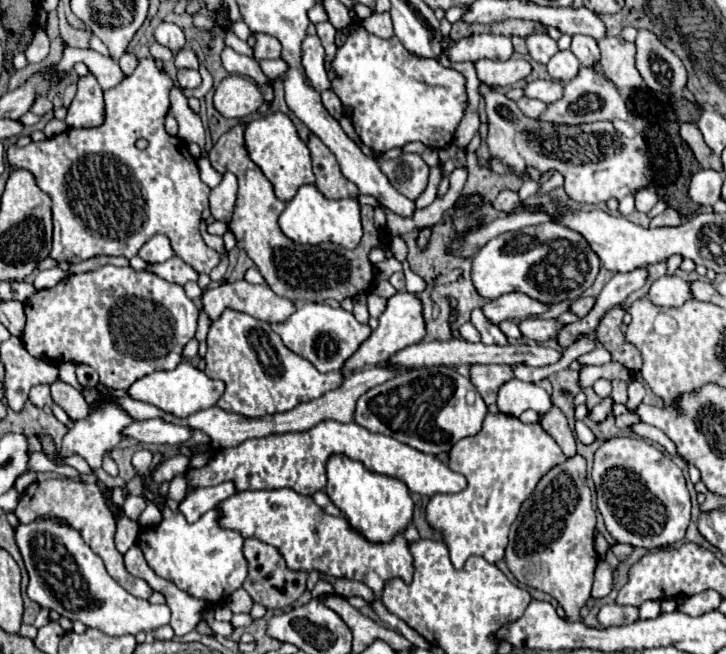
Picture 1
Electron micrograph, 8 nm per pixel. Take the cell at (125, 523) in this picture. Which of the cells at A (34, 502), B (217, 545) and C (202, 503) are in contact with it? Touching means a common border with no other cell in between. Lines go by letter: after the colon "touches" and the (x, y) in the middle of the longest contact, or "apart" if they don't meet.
A: touches (114, 537)
B: touches (137, 535)
C: apart

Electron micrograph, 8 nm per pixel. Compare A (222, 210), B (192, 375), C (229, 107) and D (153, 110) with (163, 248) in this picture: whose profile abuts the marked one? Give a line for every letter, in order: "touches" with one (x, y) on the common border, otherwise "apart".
A: apart
B: apart
C: apart
D: touches (160, 234)

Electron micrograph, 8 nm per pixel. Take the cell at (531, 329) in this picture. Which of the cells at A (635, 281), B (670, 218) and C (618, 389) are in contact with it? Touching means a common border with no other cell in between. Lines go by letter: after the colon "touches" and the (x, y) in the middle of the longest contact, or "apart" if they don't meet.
A: touches (566, 326)
B: apart
C: apart

